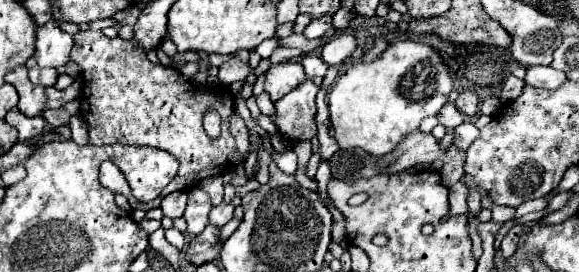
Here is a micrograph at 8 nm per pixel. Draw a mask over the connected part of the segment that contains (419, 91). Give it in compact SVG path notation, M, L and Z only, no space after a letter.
M400 40L390 44L374 62L356 64L336 80L328 94L330 122L340 148L362 148L372 156L388 154L426 116L438 114L452 90L450 68L424 42Z

